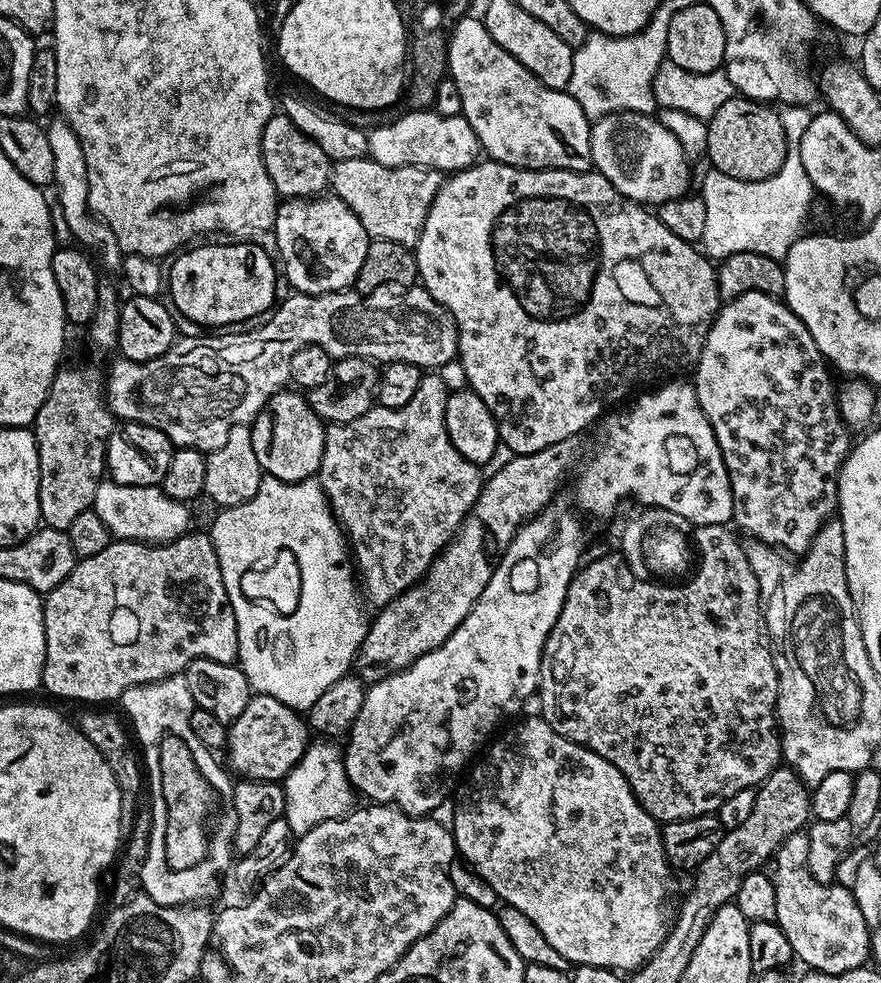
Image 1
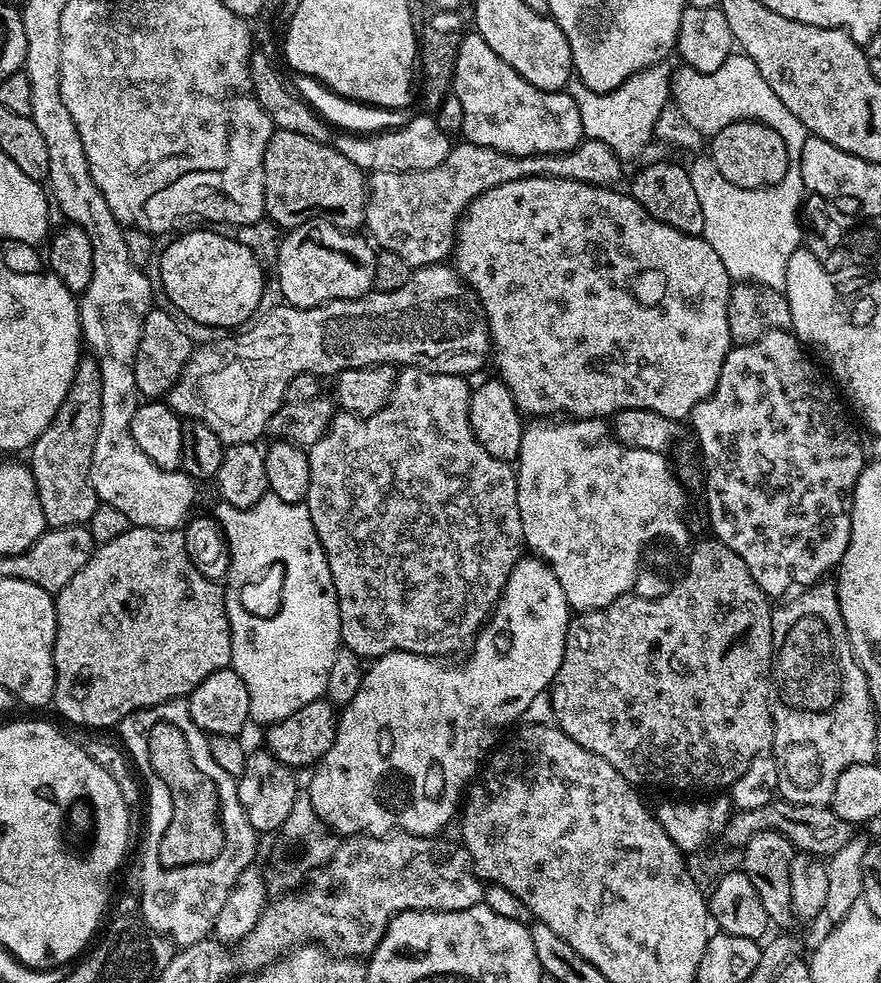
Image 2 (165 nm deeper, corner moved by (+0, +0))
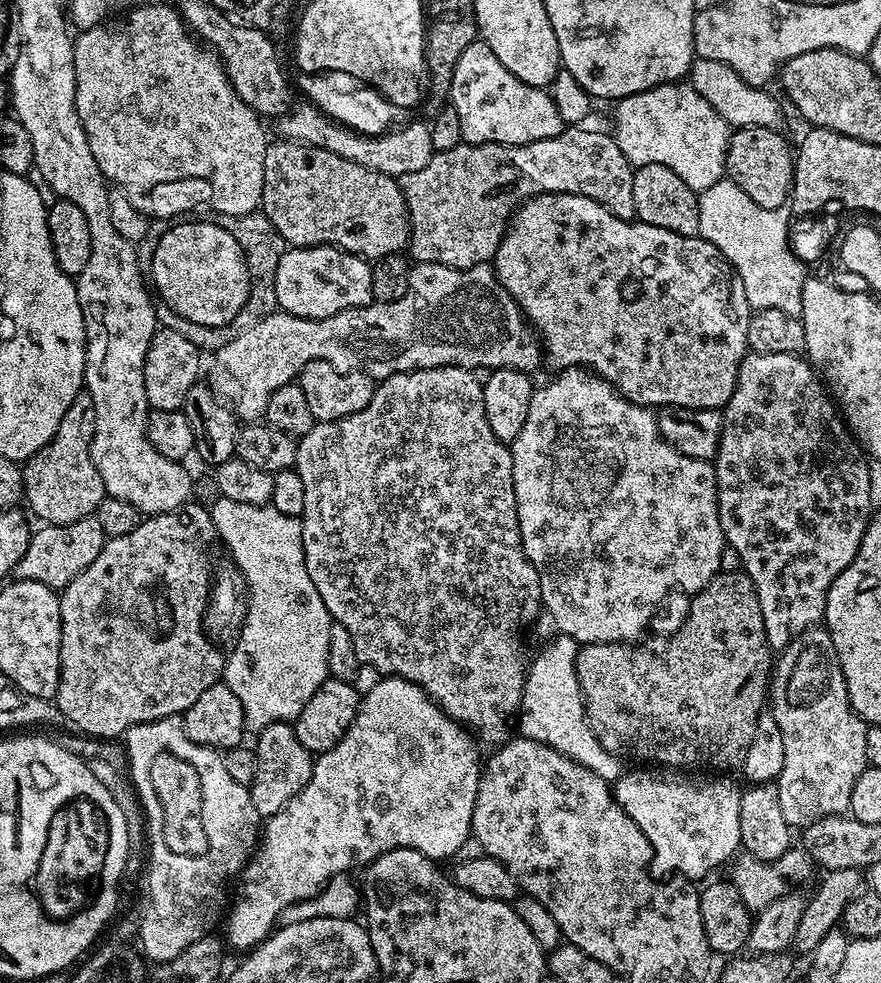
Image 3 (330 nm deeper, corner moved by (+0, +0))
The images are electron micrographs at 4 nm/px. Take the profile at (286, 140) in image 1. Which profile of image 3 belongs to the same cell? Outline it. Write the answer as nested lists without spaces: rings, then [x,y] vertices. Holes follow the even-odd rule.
[[[276,138],[266,150],[266,166],[262,170],[262,214],[282,234],[285,245],[293,248],[313,248],[319,244],[329,244],[331,248],[341,248],[375,262],[383,256],[403,253],[408,246],[410,222],[406,198],[400,189],[397,177],[387,176],[358,166],[350,158],[342,158],[330,150],[318,146],[297,144],[295,141]]]

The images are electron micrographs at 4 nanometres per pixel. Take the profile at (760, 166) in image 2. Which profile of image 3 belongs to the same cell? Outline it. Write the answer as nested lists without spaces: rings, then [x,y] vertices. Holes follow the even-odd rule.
[[[737,128],[728,137],[724,170],[727,179],[733,180],[746,194],[763,208],[782,208],[789,203],[790,185],[796,169],[795,159],[788,156],[788,140],[784,134],[774,134],[770,129]]]

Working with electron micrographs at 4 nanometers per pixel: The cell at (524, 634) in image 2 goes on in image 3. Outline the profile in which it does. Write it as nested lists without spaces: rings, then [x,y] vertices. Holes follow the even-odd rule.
[[[386,676],[377,679],[377,681],[377,684],[368,693],[366,691],[363,693],[358,714],[354,718],[354,722],[350,722],[350,730],[346,730],[346,734],[338,742],[338,746],[334,746],[328,752],[319,753],[315,757],[312,777],[308,785],[282,811],[267,817],[262,828],[262,839],[259,841],[258,850],[253,851],[248,863],[242,869],[244,881],[240,884],[240,897],[237,898],[236,905],[234,905],[235,900],[231,905],[231,908],[233,907],[232,913],[230,913],[231,908],[227,913],[229,916],[226,944],[229,949],[251,950],[255,948],[267,936],[272,935],[280,915],[287,907],[318,895],[328,880],[334,878],[335,875],[351,873],[352,868],[358,867],[357,869],[359,869],[361,866],[367,866],[373,860],[378,859],[383,852],[389,852],[395,848],[413,848],[430,860],[444,862],[447,856],[449,858],[455,857],[457,850],[471,837],[472,811],[474,810],[474,802],[478,798],[478,782],[482,771],[482,756],[480,760],[479,754],[476,753],[477,741],[473,739],[467,728],[449,718],[417,684],[403,680],[400,676]]]

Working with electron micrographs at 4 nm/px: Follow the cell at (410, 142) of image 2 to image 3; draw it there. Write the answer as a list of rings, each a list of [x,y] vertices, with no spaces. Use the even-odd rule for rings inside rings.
[[[308,102],[302,104],[301,108],[293,107],[291,111],[275,121],[276,128],[280,131],[277,133],[283,139],[295,141],[297,144],[318,146],[322,150],[330,150],[342,158],[350,158],[350,162],[358,162],[358,166],[366,166],[375,172],[397,178],[402,174],[414,174],[414,170],[422,170],[422,166],[426,166],[426,162],[430,162],[433,150],[430,142],[430,127],[427,123],[405,123],[383,135],[367,136],[337,123]]]

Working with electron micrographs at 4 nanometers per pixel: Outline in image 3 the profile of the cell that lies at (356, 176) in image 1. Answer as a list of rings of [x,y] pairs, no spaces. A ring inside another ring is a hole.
[[[568,126],[554,138],[529,144],[466,144],[454,150],[433,152],[430,162],[414,174],[398,177],[406,198],[410,234],[407,251],[413,261],[421,264],[441,264],[451,268],[473,268],[488,264],[502,242],[517,208],[526,200],[533,200],[543,192],[582,194],[602,202],[618,218],[635,217],[633,166],[622,154],[619,143],[604,132],[591,132],[588,126]]]

